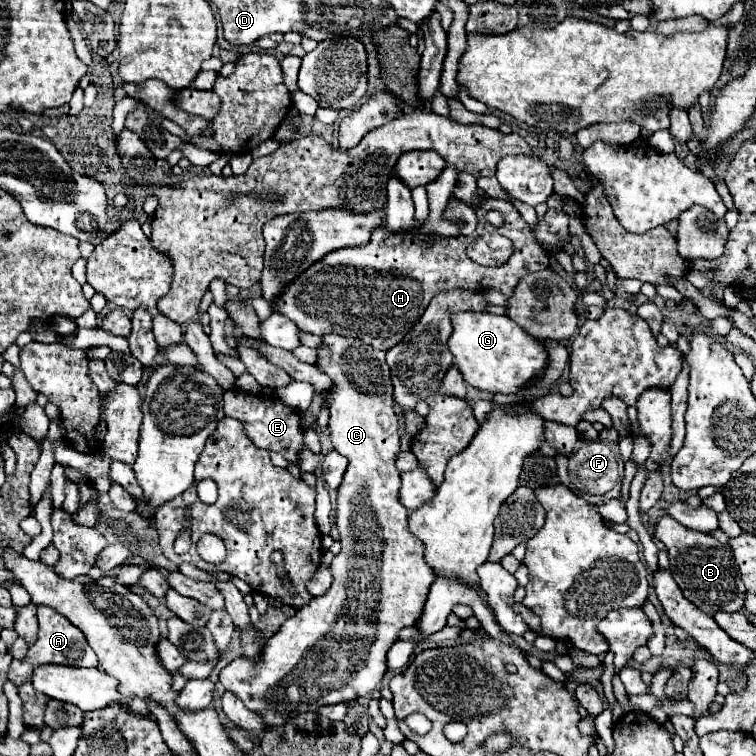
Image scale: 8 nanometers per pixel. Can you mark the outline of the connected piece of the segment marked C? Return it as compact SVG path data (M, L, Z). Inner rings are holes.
M330 333L322 337L316 367L332 379L332 391L324 393L324 405L330 413L328 431L334 449L348 457L348 469L338 487L336 499L342 551L330 565L334 581L326 595L310 599L294 617L286 619L286 623L266 639L258 661L242 655L220 671L220 683L224 689L238 695L246 709L258 713L266 727L294 721L302 713L318 713L324 705L350 703L370 695L388 669L388 649L396 643L398 633L404 627L418 623L418 615L422 615L422 607L426 605L428 589L436 577L434 569L424 559L422 541L410 535L410 511L398 503L400 471L396 469L396 457L400 453L400 433L386 353L362 343L360 339L346 339L344 335Z

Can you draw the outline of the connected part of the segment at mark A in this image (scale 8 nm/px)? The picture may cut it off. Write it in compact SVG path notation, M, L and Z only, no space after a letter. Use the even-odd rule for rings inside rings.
M40 605L38 607L38 635L36 641L28 647L28 653L24 659L12 659L10 671L8 671L8 679L18 687L26 681L30 681L30 675L34 673L34 667L42 667L42 665L72 665L72 667L96 667L98 659L96 653L90 649L90 645L86 643L86 637L82 635L82 631L78 631L64 615L60 615L56 609L48 607L48 605Z

